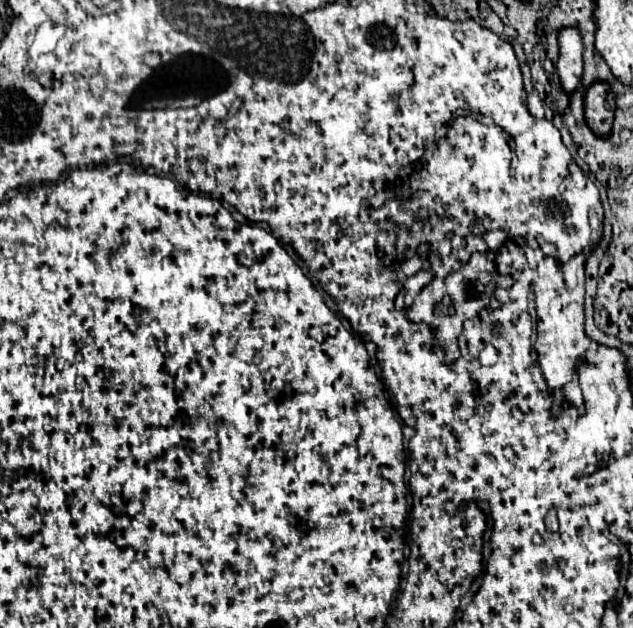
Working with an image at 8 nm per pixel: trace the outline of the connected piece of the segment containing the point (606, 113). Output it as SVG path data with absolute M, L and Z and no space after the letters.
M592 83L584 93L584 117L588 127L600 135L610 135L616 111L616 95L608 83Z

